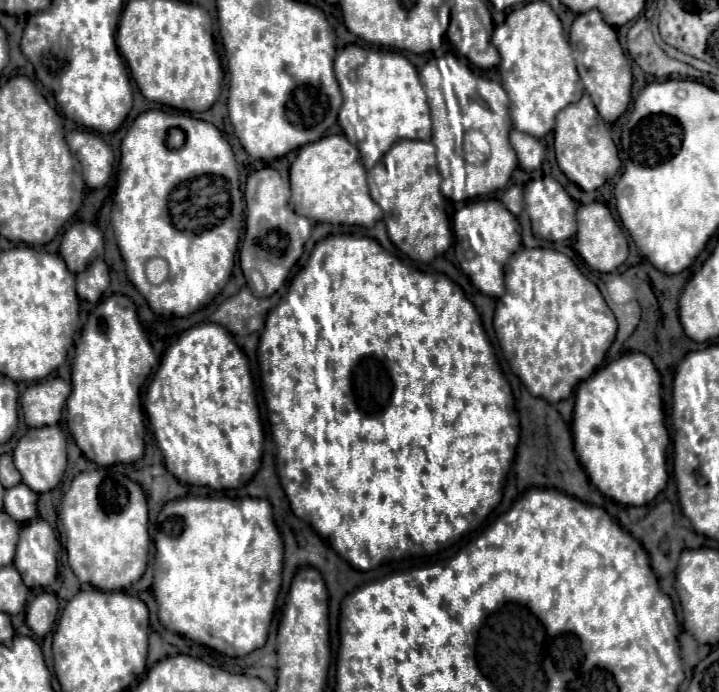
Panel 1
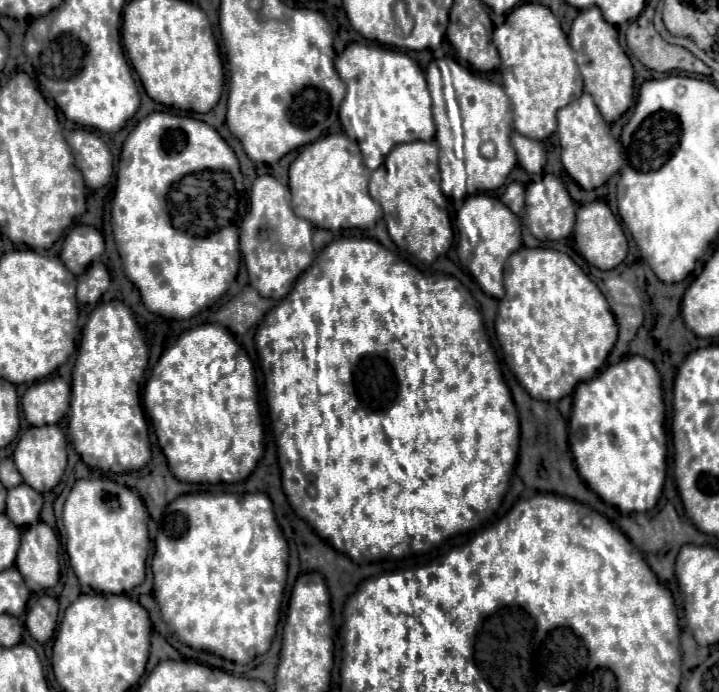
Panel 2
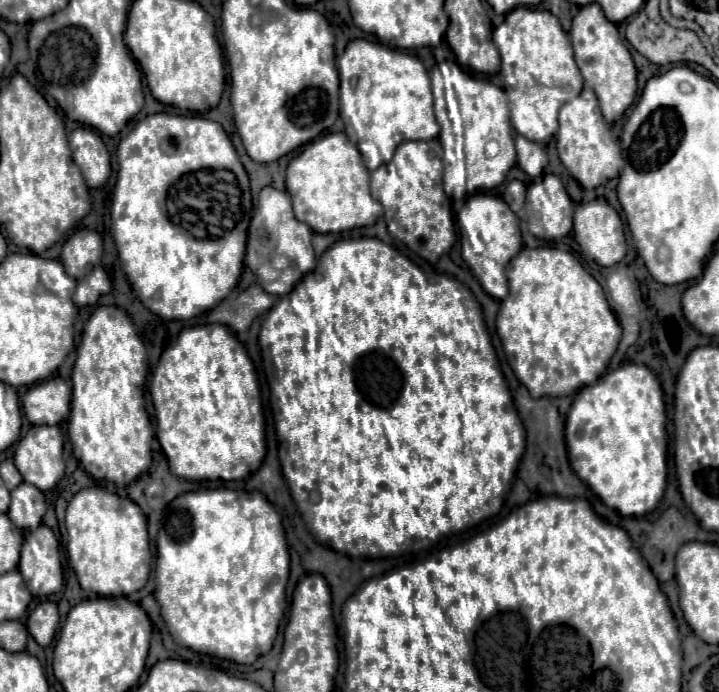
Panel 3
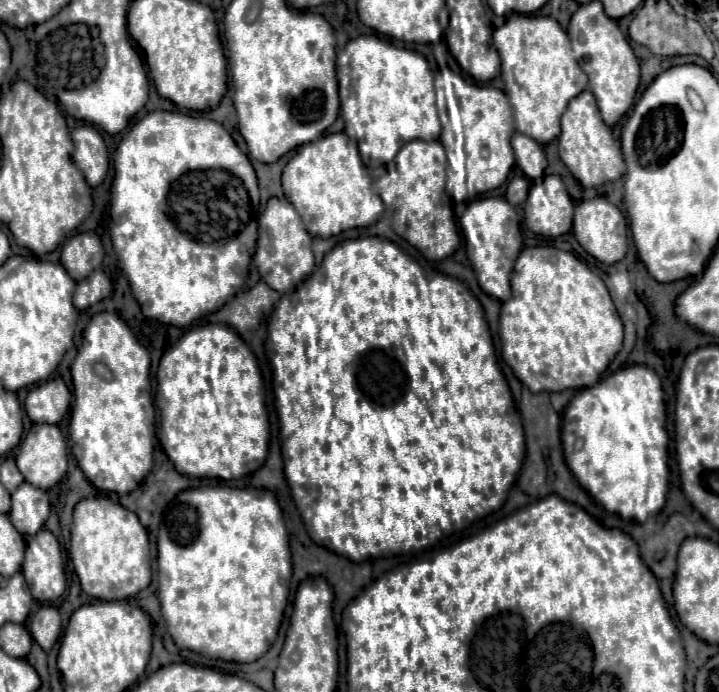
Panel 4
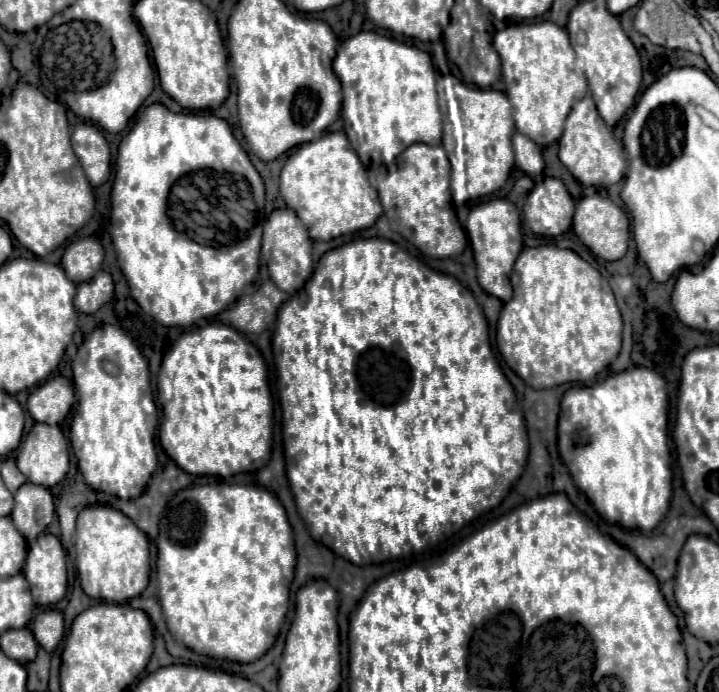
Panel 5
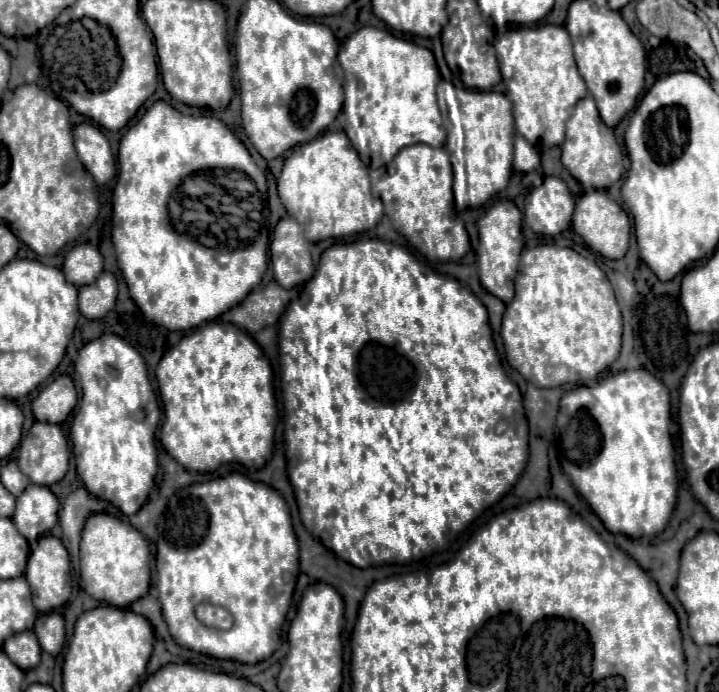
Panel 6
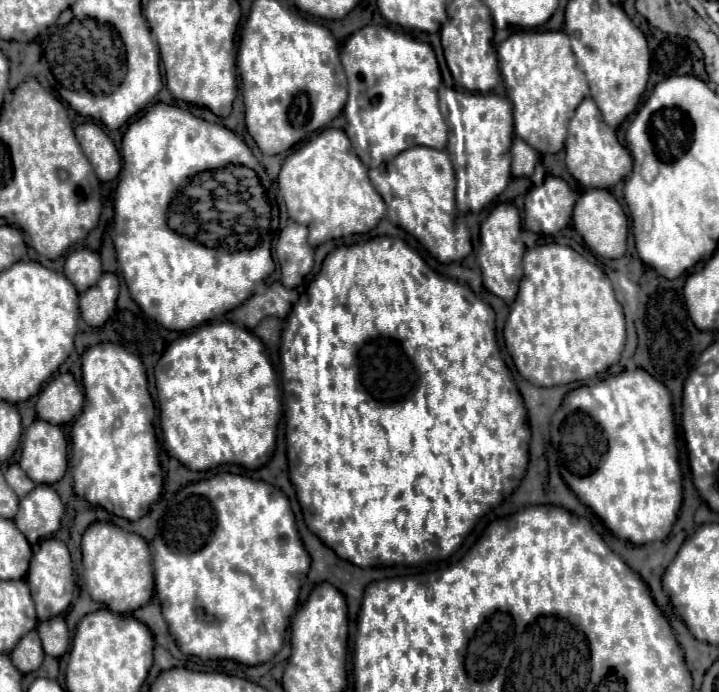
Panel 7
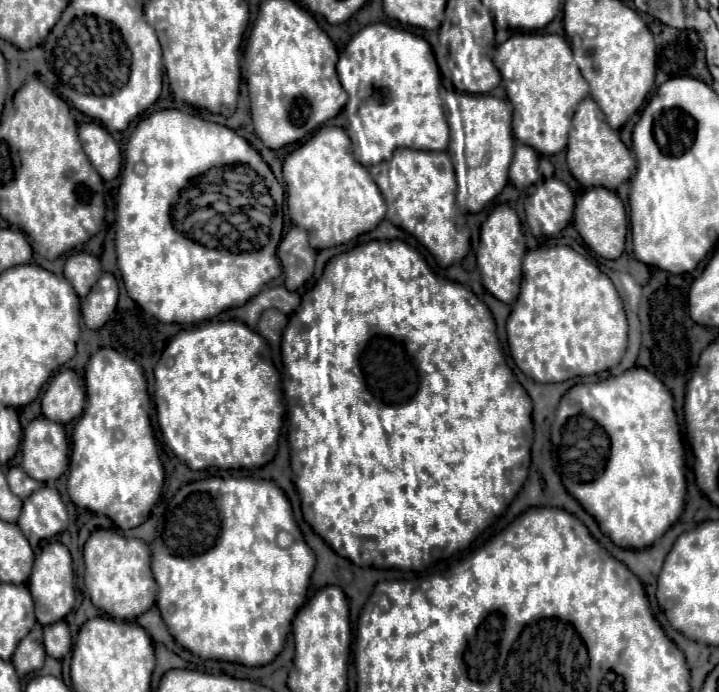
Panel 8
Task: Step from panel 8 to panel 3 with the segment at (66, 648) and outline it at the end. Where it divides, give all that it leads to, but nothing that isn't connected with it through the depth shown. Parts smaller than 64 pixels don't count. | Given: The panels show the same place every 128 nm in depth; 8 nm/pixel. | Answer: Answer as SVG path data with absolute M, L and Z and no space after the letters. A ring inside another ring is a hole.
M50 600L40 602L28 616L28 632L32 634L32 638L42 646L50 646L56 628L58 628L58 606Z

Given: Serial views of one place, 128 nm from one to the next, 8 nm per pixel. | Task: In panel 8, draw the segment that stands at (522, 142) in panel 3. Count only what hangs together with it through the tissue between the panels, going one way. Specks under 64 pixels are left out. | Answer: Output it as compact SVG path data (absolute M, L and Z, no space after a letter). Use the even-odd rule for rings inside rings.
M518 144L510 166L510 182L516 188L532 186L538 180L538 154L526 144Z

